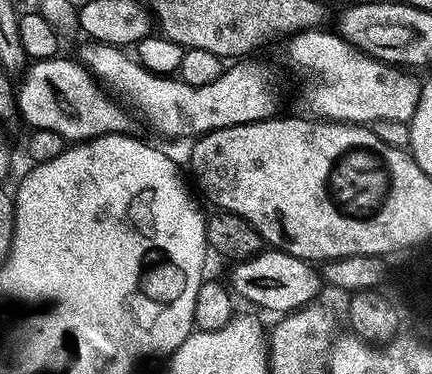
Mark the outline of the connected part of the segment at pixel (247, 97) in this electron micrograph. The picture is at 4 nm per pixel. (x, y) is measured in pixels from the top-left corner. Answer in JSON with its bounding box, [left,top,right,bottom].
[76,41,278,140]

